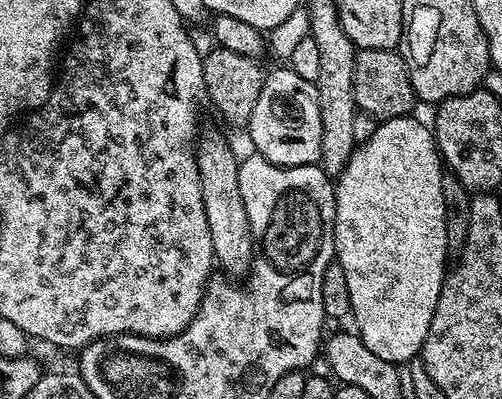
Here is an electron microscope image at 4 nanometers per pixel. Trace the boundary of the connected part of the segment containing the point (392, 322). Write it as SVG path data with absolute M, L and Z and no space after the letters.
M417 116L397 117L391 121L378 124L370 139L361 142L348 159L344 171L339 173L334 187L334 251L336 263L344 267L344 276L348 279L348 295L352 295L352 321L355 321L356 332L363 343L372 351L372 355L380 355L380 359L395 363L409 363L422 352L422 344L428 335L428 327L432 327L432 315L436 311L436 303L440 299L442 283L446 280L448 250L446 248L446 228L444 227L444 195L442 194L442 175L444 162L438 155L438 147L434 143L434 135L429 124L421 125Z

